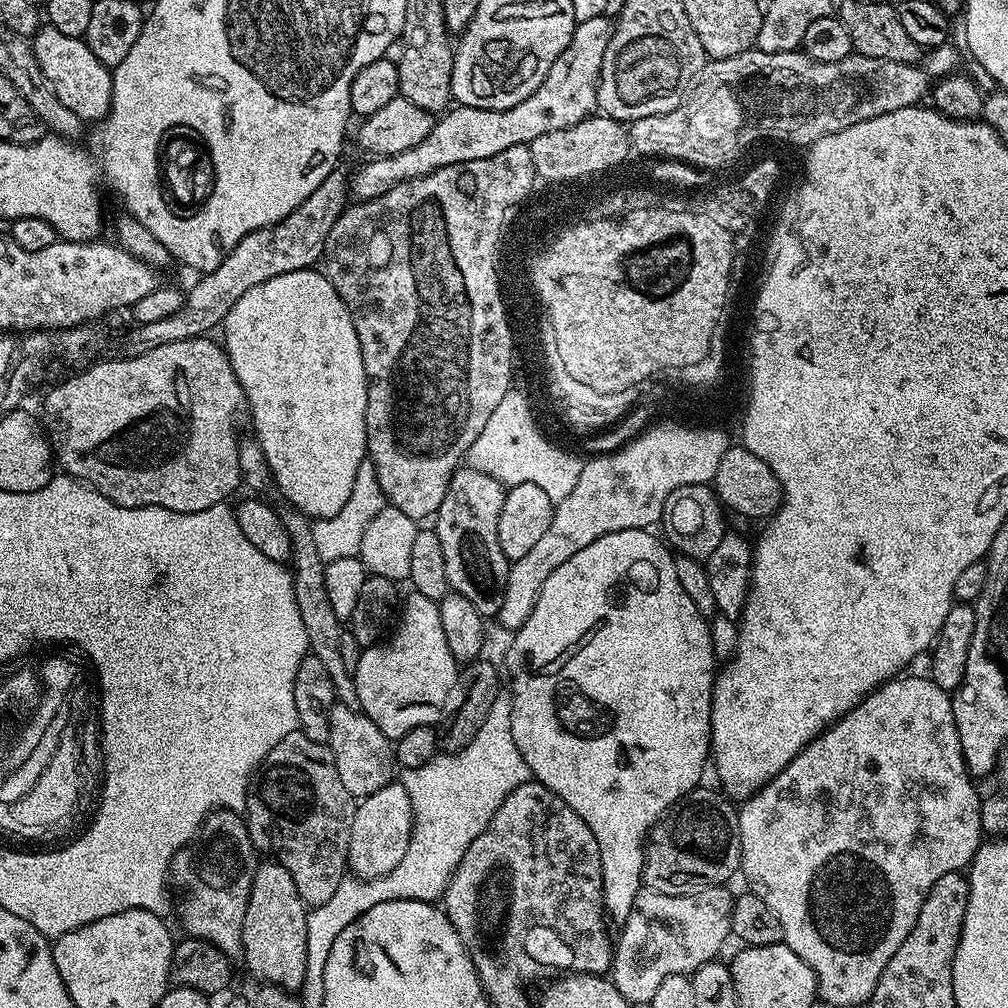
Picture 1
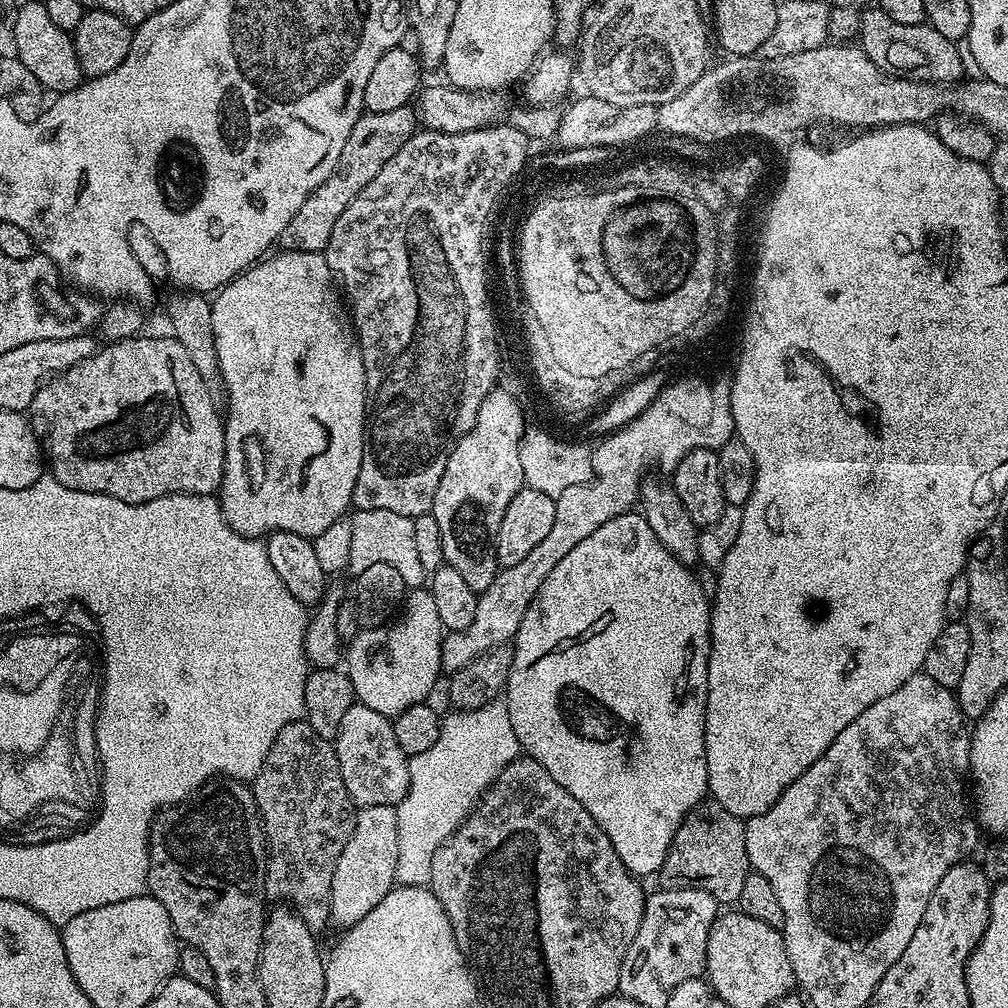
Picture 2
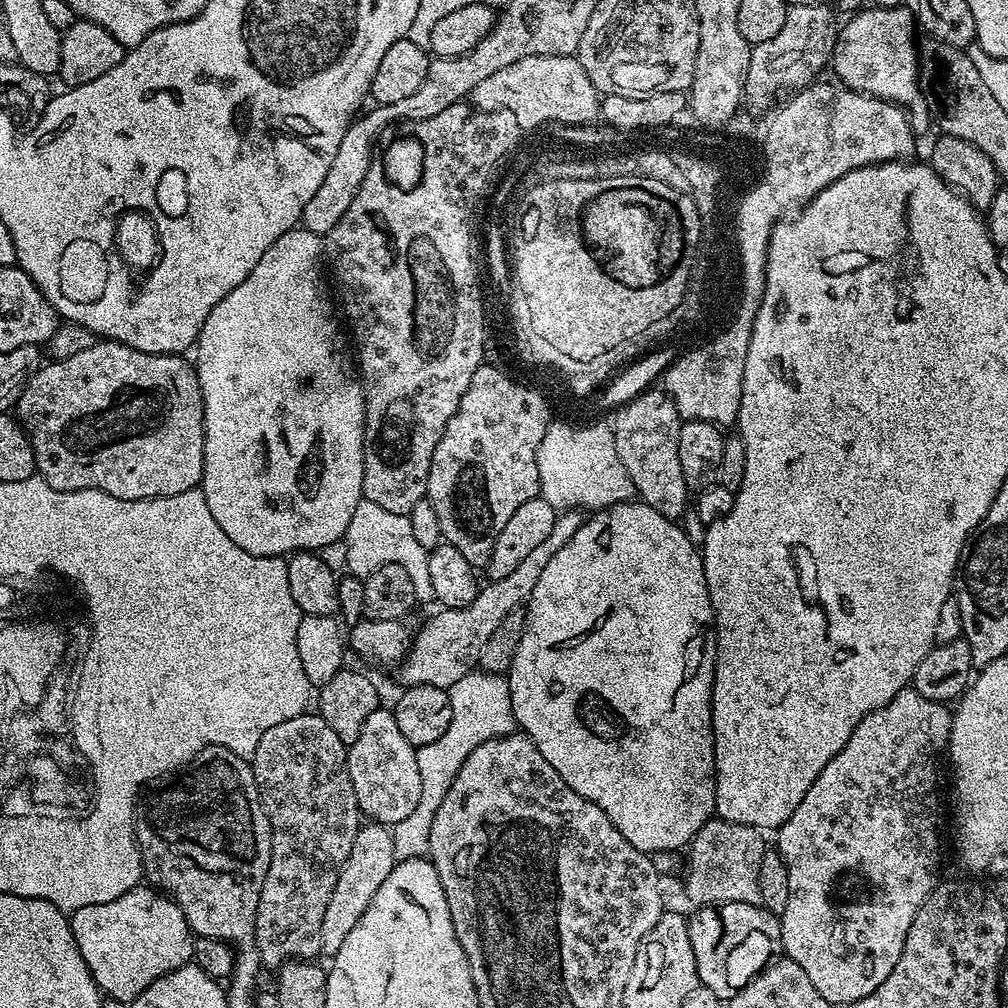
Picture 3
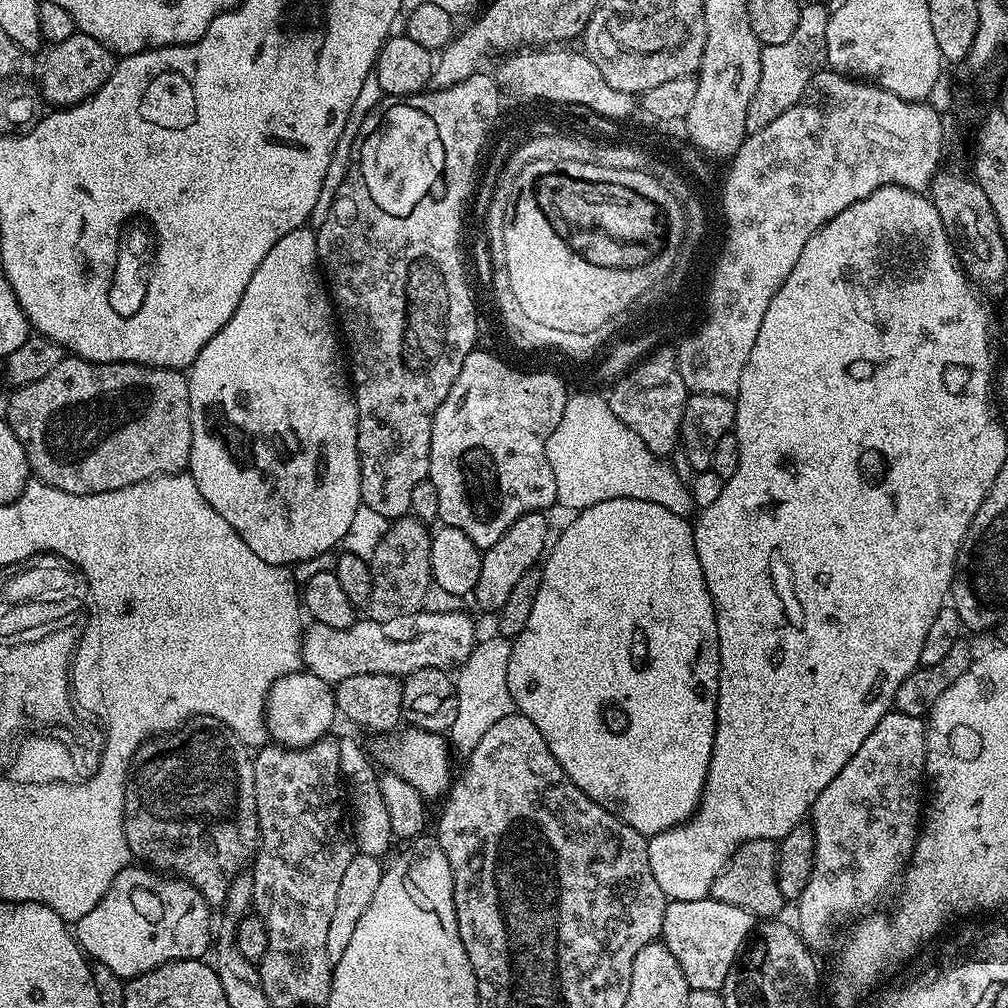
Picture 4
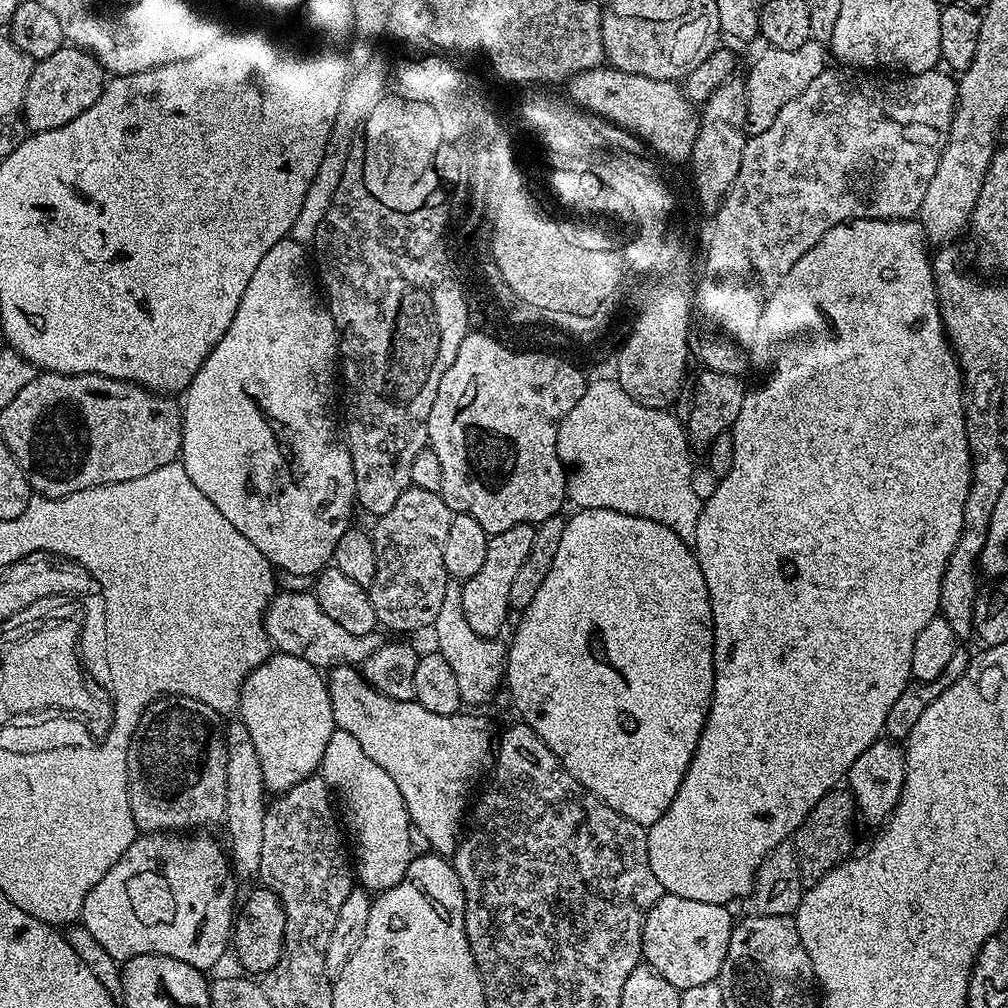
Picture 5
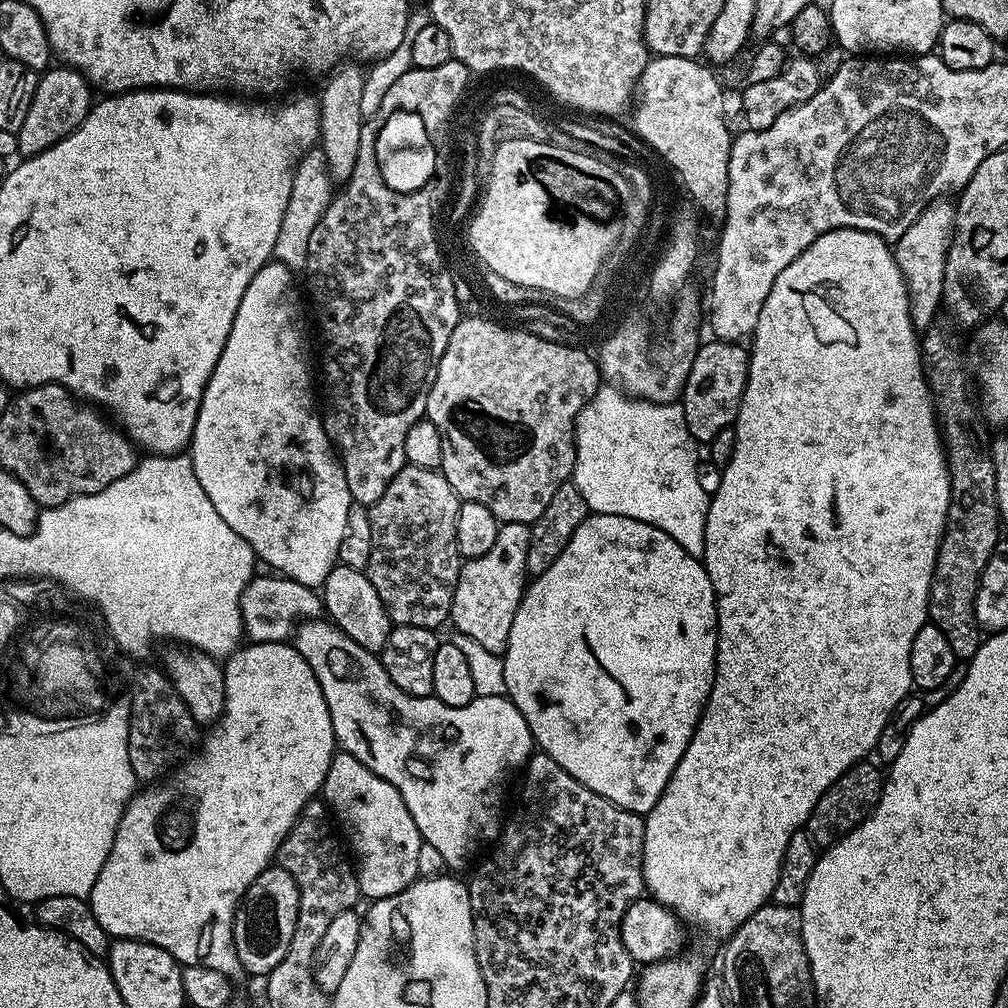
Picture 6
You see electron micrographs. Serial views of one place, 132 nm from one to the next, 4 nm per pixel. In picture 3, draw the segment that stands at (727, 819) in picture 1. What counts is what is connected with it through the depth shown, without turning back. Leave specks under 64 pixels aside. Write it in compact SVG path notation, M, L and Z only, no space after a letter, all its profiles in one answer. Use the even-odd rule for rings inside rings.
M719 818L708 820L686 848L688 865L684 868L684 892L693 900L693 905L730 902L759 905L758 870L766 851L764 836L759 828L730 824Z

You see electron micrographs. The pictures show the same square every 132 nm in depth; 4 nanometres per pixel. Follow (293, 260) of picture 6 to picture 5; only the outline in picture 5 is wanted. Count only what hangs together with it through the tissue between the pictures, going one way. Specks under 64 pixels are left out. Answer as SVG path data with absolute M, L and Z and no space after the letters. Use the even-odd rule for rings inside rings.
M382 52L372 55L366 65L355 69L349 77L346 90L343 92L342 106L339 107L338 116L331 131L328 150L323 156L322 164L314 176L310 190L302 202L302 210L298 210L298 218L294 218L294 226L290 233L291 239L305 246L311 245L312 239L318 234L318 226L322 226L322 218L326 218L326 210L330 210L338 183L342 180L346 158L349 156L350 146L359 135L365 118L377 104L383 90L387 89L390 80L390 62Z

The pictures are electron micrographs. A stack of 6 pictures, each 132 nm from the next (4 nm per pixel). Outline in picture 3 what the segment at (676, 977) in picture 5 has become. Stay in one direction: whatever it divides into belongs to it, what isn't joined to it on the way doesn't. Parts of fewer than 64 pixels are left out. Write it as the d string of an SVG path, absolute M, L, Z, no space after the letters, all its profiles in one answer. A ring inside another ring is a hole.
M742 902L705 904L697 907L695 911L693 916L687 917L687 921L690 946L694 949L694 962L700 984L714 990L720 1000L727 1002L739 988L748 984L749 978L757 976L765 966L772 963L774 954L781 951L779 919L763 907ZM743 944L748 947L748 961L744 964L746 975L732 976L728 969L732 964L732 955Z

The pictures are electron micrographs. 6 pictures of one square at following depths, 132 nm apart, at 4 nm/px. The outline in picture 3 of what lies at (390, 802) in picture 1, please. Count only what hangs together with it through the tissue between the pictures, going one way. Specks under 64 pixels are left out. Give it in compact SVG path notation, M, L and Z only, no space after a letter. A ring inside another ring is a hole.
M375 822L361 826L354 838L354 846L350 846L350 854L338 874L338 882L334 882L334 894L330 894L330 903L326 905L326 914L322 917L320 950L325 957L331 958L338 950L342 950L342 942L346 942L350 930L354 930L358 918L366 914L366 906L370 906L374 894L378 894L378 886L386 882L396 862L391 827Z

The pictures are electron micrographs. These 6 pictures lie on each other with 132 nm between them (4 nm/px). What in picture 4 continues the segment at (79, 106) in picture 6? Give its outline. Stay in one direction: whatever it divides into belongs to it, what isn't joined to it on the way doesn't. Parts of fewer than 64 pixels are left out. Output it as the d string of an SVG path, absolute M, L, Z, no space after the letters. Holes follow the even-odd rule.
M82 31L66 38L66 42L51 45L47 50L48 57L44 60L38 87L45 101L57 109L71 108L73 104L81 104L93 96L108 81L117 62L117 57L109 48Z

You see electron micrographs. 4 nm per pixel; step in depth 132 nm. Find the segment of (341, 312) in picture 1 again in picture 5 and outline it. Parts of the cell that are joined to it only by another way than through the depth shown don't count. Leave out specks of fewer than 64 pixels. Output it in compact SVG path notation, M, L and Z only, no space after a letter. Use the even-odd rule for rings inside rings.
M285 238L270 246L270 251L262 257L262 262L254 269L250 283L242 294L242 302L238 302L238 310L234 314L234 322L226 330L226 334L213 346L204 364L198 370L182 396L182 419L184 421L184 437L180 447L180 456L186 474L190 474L190 482L218 506L222 518L242 534L242 538L250 538L258 550L272 564L273 569L283 570L290 574L310 574L315 577L324 571L334 554L334 546L338 546L338 538L348 527L352 516L352 508L356 504L356 483L354 482L354 466L350 462L350 454L345 437L338 427L338 420L332 417L332 395L338 392L338 357L340 355L340 338L336 330L334 318L322 303L321 293L314 283L310 271L310 252L296 240Z

